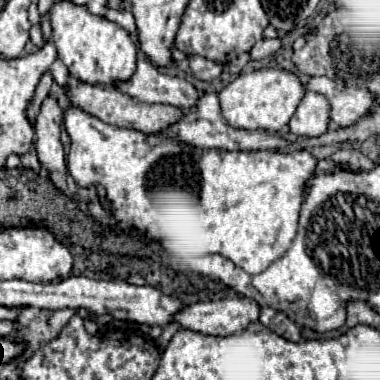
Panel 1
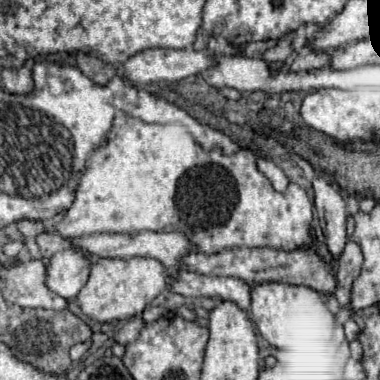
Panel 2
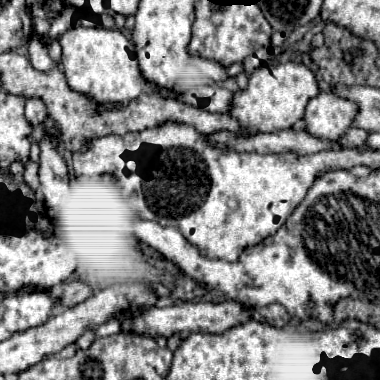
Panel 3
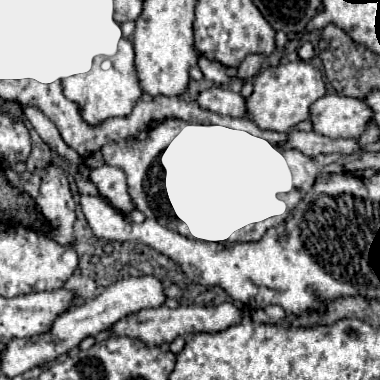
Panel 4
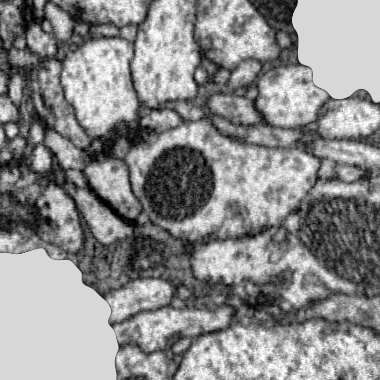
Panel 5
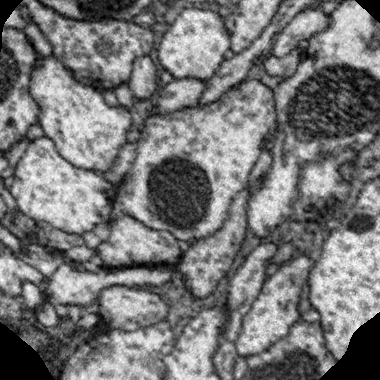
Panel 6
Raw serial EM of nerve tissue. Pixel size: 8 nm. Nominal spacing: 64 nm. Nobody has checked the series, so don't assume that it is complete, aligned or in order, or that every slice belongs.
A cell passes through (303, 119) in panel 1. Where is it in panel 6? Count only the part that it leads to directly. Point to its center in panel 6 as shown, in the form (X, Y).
(245, 23)

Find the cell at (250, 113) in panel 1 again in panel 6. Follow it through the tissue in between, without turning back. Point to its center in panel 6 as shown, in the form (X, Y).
(195, 44)

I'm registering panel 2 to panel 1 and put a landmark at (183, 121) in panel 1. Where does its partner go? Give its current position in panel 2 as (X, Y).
(202, 258)

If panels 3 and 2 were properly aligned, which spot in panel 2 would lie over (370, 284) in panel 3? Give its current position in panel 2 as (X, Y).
(4, 109)

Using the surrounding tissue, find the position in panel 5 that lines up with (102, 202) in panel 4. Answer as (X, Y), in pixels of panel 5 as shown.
(102, 202)

